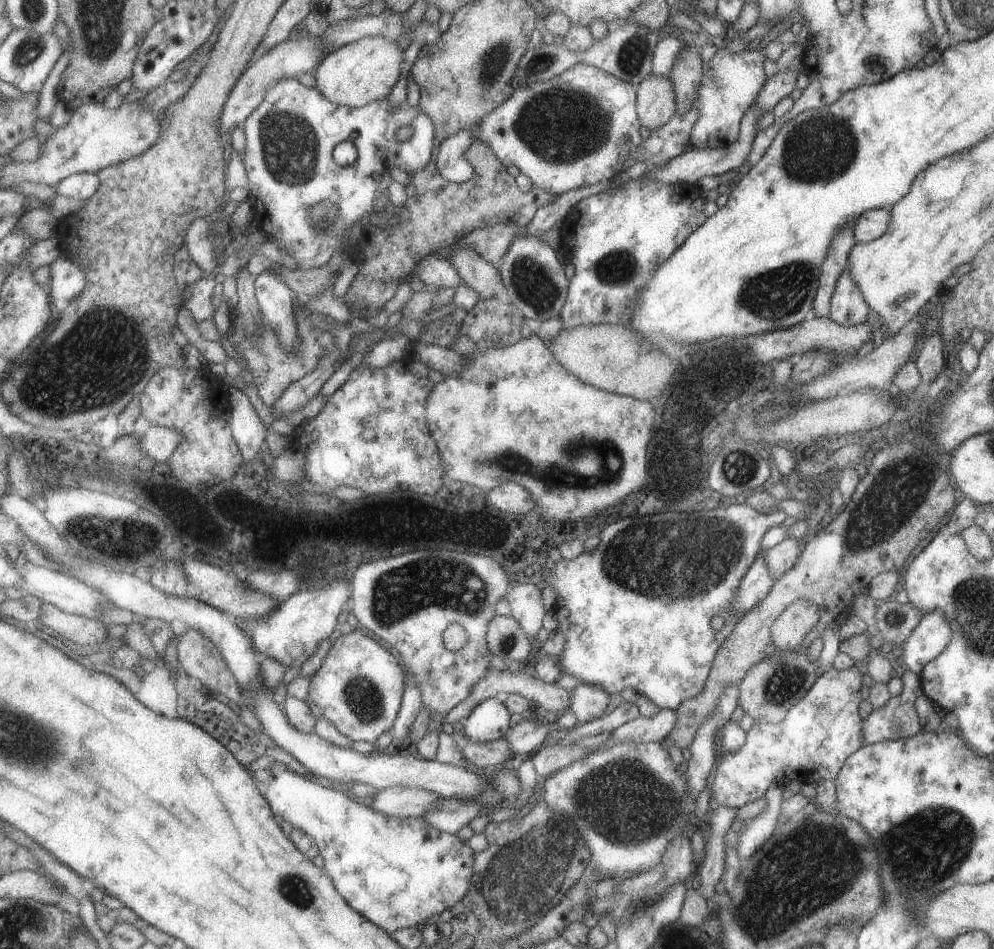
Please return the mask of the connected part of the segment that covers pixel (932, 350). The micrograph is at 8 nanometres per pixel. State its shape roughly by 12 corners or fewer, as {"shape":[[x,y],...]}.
{"shape":[[933,333],[914,363],[930,384],[947,366],[942,340]]}

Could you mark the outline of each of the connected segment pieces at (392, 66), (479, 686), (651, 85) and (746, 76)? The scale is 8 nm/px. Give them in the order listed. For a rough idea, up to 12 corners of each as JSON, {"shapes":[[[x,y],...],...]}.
{"shapes":[[[361,37],[314,70],[319,92],[359,108],[399,78],[396,41]],[[526,669],[491,670],[447,711],[463,719],[499,692],[526,696],[540,712],[568,710],[571,691]],[[651,72],[635,89],[640,126],[651,132],[675,114],[669,79]],[[761,51],[702,62],[691,147],[721,150],[766,81]]]}

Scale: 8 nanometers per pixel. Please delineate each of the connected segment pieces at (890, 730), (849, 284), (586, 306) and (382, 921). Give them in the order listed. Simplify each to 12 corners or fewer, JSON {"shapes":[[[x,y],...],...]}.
{"shapes":[[[902,667],[901,694],[862,720],[865,745],[921,732],[920,676]],[[845,267],[828,318],[844,327],[865,323],[869,310]],[[641,176],[573,205],[563,328],[627,326],[706,219],[697,184]],[[277,761],[264,795],[386,933],[451,910],[473,852]]]}

